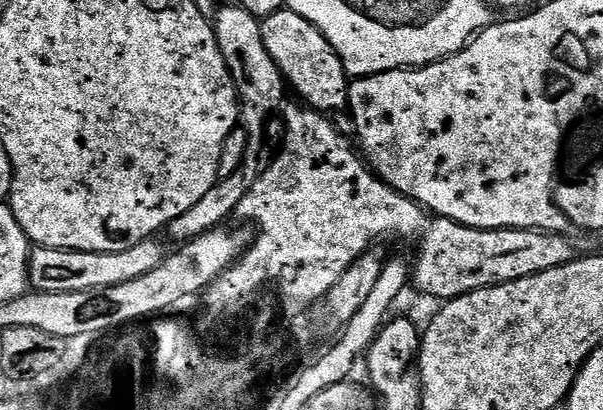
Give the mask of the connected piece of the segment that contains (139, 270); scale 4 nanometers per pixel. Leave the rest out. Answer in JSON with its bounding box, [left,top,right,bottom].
[29,239,165,292]

